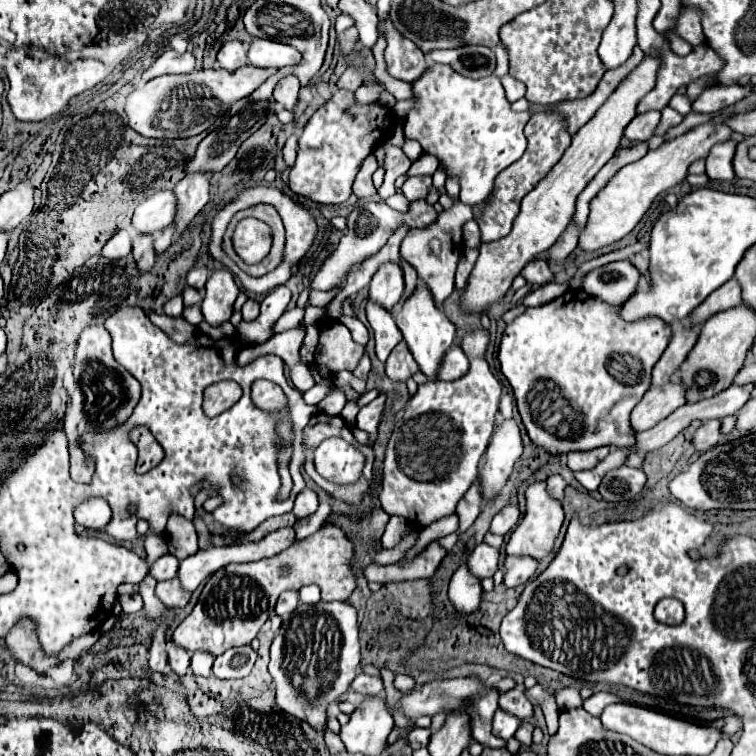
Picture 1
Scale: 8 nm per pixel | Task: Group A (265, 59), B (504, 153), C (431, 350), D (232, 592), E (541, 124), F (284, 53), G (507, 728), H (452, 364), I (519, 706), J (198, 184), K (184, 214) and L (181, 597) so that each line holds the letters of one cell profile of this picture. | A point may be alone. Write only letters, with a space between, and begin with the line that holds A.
A F
B
C
D
E
G
H
I
J K
L

